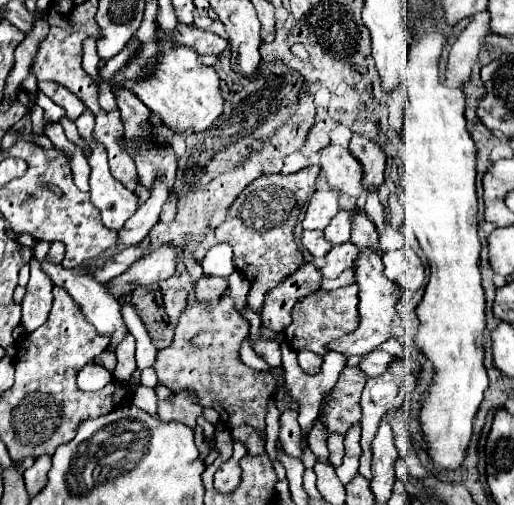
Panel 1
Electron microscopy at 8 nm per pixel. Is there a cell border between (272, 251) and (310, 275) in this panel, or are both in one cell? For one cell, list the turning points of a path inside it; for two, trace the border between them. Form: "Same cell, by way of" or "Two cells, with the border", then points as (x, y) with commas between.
Two cells, with the border (259, 313), (264, 303), (265, 295), (272, 288), (281, 284), (282, 280), (285, 280), (298, 268), (301, 268), (303, 263)

